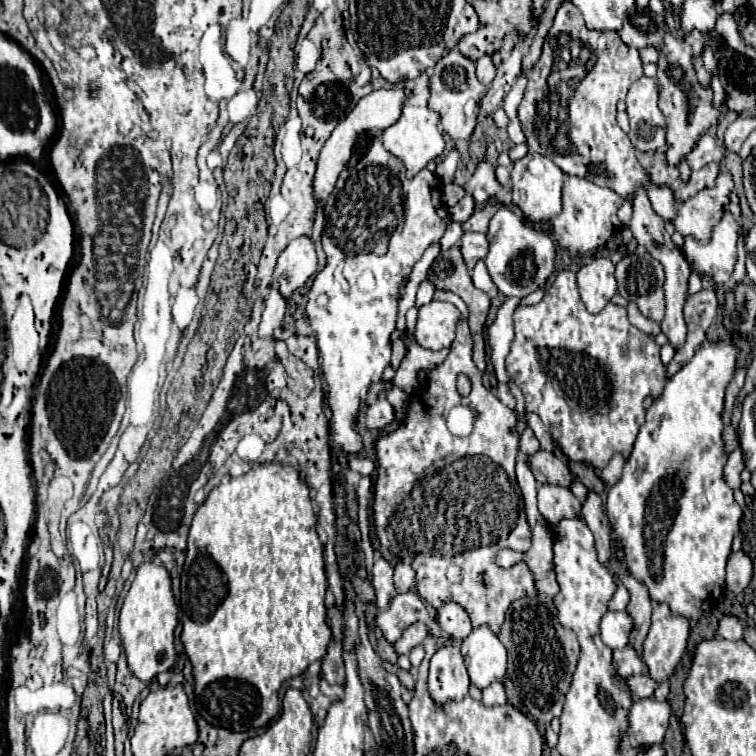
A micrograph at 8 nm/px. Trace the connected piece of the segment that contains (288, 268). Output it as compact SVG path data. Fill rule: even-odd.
M300 236L292 240L286 250L280 254L276 264L276 282L280 286L282 296L290 296L296 288L304 286L304 282L316 272L316 248L308 236Z

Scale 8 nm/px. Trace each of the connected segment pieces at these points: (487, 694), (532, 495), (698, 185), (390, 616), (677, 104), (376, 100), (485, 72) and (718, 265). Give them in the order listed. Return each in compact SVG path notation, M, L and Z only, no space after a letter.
M492 682L492 686L482 690L482 704L484 706L496 706L496 704L506 704L506 690L502 682Z
M518 454L516 460L516 478L518 478L518 486L522 490L522 498L524 498L524 508L528 514L528 522L530 526L534 526L540 518L538 506L536 506L536 490L538 490L538 482L528 466L528 460L524 454Z
M710 162L710 164L706 164L704 168L694 170L692 176L690 176L690 182L688 182L688 184L680 184L680 188L676 190L678 202L694 196L694 194L700 192L702 188L712 188L712 186L716 186L716 178L720 176L720 172L722 172L722 168L720 168L718 162Z
M414 590L396 594L392 598L392 606L388 606L388 610L384 612L378 612L376 616L376 624L390 644L394 644L402 636L402 632L414 622L426 622L432 634L441 636L438 622L428 614L426 604Z
M700 31L687 34L686 42L678 42L672 34L666 34L662 54L658 60L658 84L660 84L660 110L666 116L668 124L668 164L678 164L694 148L702 132L706 132L720 116L720 110L712 104L712 90L704 90L694 74L692 58L702 53L704 38Z
M378 88L374 92L370 92L368 96L364 96L354 110L334 128L332 136L328 138L328 142L324 144L322 152L320 152L320 160L318 160L318 170L316 170L316 178L314 178L314 192L318 198L318 206L326 202L326 198L330 196L330 192L334 190L334 184L338 180L338 174L346 168L346 162L352 156L352 146L356 142L356 138L362 132L368 130L386 130L388 126L396 124L396 118L400 118L400 110L404 108L406 100L410 98L410 90L408 88Z
M482 56L476 60L476 76L482 84L490 84L496 76L496 66L492 64L492 58L490 56Z
M724 212L706 244L696 242L696 238L686 238L682 252L696 270L712 276L717 285L729 290L735 284L733 272L738 258L738 234L740 222L730 212Z

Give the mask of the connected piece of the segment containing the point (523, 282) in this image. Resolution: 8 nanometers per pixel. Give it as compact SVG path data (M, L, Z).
M500 208L490 220L488 242L490 252L486 258L486 266L494 284L504 296L524 298L530 292L546 286L546 280L554 272L556 262L556 248L546 232L536 230L532 224L528 224L522 216L518 216L510 208Z

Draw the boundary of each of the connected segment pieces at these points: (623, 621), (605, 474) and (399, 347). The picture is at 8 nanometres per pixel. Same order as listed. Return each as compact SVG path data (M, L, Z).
M606 612L600 622L602 640L612 650L628 646L628 630L632 630L632 618L624 612Z
M616 454L612 460L610 460L610 464L602 470L602 482L606 484L606 488L610 488L610 486L614 486L618 480L620 480L620 474L622 474L622 466L624 466L624 458L620 456L620 454Z
M398 338L398 340L392 342L392 368L394 368L394 370L398 370L398 366L402 364L404 356L406 356L406 346L404 346L404 342Z

